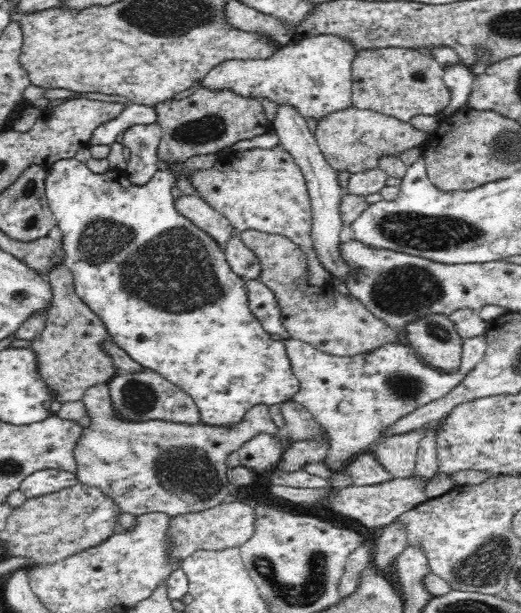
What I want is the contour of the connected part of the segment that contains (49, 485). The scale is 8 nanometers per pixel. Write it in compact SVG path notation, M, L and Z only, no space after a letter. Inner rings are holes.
M46 469L38 470L38 472L28 476L22 482L19 491L29 499L44 496L76 484L79 484L76 475L64 470Z

